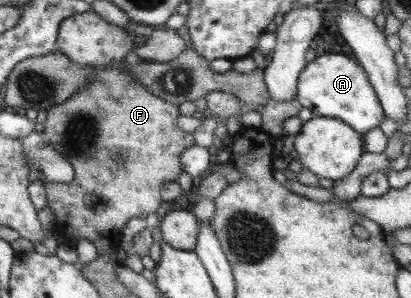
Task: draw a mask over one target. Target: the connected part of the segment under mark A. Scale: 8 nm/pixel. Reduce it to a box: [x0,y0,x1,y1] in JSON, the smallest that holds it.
[296,53,385,134]

